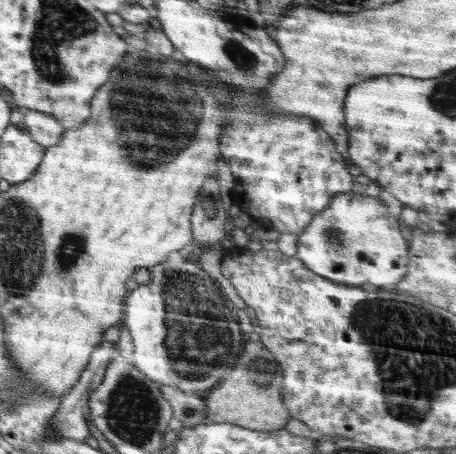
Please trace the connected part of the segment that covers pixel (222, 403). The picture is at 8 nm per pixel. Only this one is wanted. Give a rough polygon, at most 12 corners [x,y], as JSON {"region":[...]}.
{"region":[[248,341],[206,396],[207,422],[284,429],[283,369]]}

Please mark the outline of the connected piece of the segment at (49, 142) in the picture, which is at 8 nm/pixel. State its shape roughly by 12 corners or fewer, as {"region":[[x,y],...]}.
{"region":[[23,110],[24,128],[45,147],[64,129],[52,116]]}

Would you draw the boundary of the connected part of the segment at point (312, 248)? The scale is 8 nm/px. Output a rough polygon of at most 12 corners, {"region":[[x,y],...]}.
{"region":[[352,190],[298,234],[295,256],[350,286],[408,268],[388,206]]}

